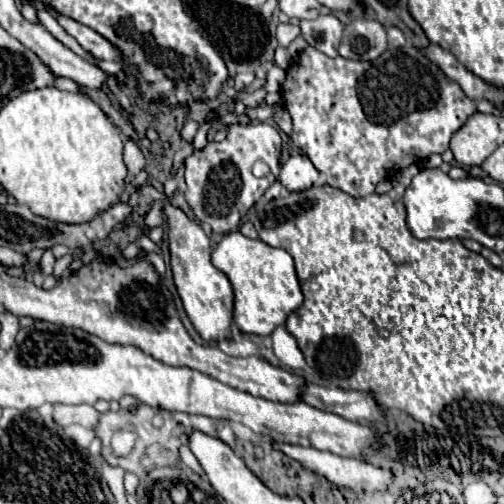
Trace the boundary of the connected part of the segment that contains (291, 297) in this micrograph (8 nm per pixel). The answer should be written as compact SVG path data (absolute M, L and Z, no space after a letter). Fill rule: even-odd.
M231 232L225 234L215 246L211 262L225 272L233 286L233 322L243 334L267 336L277 326L285 324L285 318L303 304L293 258L283 248L273 248L261 240L251 240L241 232Z

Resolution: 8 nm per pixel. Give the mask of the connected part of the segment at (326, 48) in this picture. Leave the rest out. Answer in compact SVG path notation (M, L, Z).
M333 14L319 16L315 20L301 20L299 26L301 26L301 34L309 46L317 48L319 52L327 54L329 58L337 56L343 24Z

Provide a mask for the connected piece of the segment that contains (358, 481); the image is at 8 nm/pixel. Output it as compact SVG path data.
M281 442L273 446L285 452L289 458L301 462L305 468L325 476L329 482L337 486L347 486L353 490L383 490L391 480L389 470L375 468L357 458L343 458L331 452L321 452L315 448L303 448Z

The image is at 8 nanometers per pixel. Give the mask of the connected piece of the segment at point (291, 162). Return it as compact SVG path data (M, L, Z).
M295 154L291 156L283 166L281 166L281 184L289 190L289 192L297 192L297 190L305 190L309 188L315 180L317 180L319 172L315 170L315 166L311 164L311 160L307 156Z

